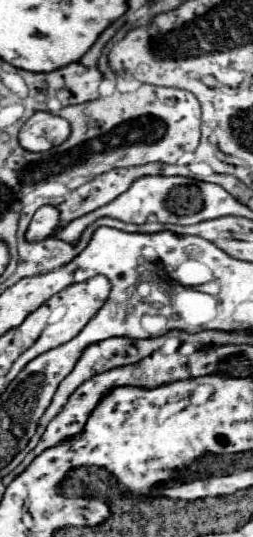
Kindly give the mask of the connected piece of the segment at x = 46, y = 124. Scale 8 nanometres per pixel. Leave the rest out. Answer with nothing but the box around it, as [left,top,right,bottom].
[19,111,71,151]

